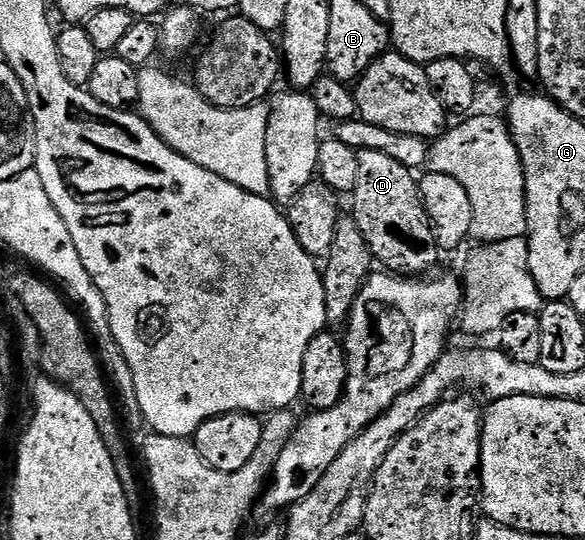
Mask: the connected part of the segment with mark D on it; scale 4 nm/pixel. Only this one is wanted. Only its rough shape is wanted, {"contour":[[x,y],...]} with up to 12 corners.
{"contour":[[357,152],[350,212],[371,256],[422,276],[440,252],[413,171]]}

